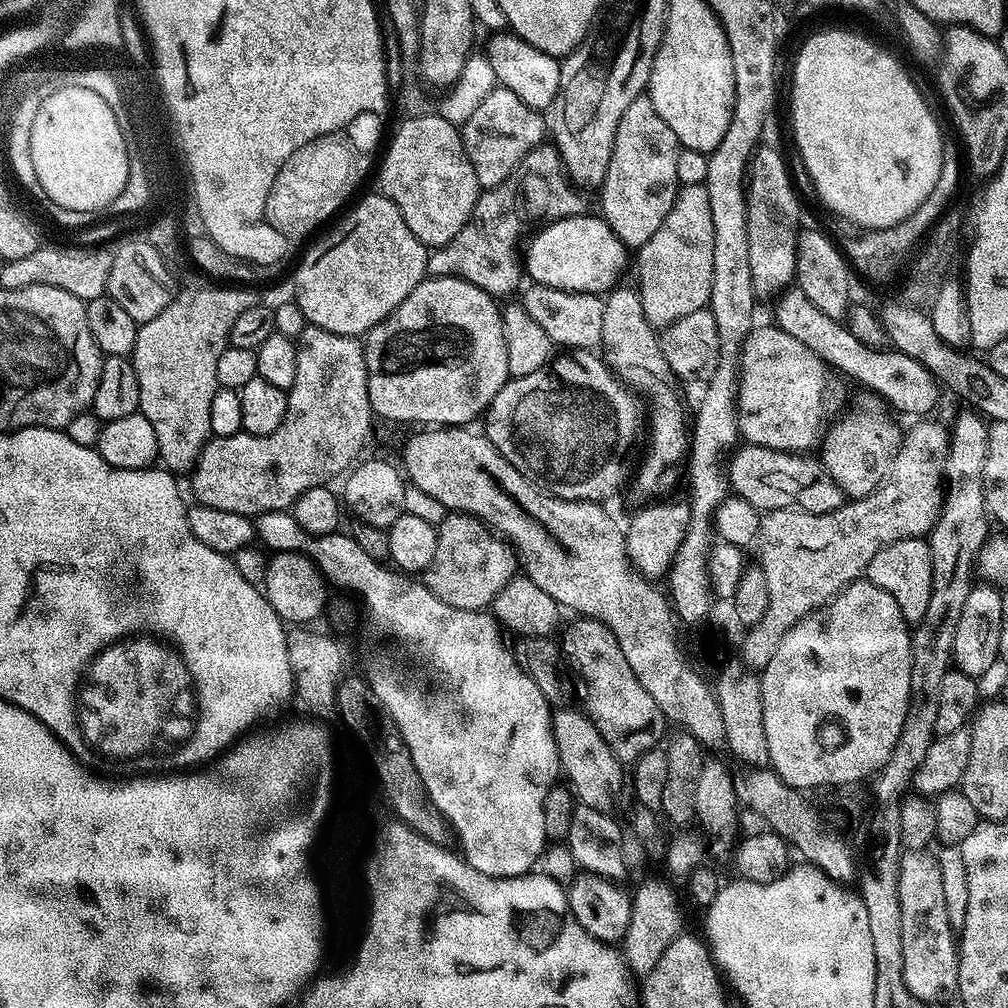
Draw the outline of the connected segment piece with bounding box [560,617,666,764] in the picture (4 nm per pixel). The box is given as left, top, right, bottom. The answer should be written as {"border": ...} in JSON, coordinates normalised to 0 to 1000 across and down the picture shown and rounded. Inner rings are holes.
{"border":[[[583,612],[569,615],[556,645],[579,681],[579,706],[608,749],[619,758],[630,757],[641,743],[650,741],[661,723],[661,715],[652,696],[638,684],[625,657],[618,652],[613,635],[599,618]]]}

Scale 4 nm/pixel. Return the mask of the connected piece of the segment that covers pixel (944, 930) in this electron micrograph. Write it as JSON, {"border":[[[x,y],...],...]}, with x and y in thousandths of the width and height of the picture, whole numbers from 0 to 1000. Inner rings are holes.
{"border":[[[898,844],[895,849],[891,889],[895,895],[897,973],[903,982],[903,986],[910,993],[918,992],[921,996],[937,996],[939,992],[947,993],[952,983],[952,975],[950,974],[950,958],[952,957],[950,929],[942,915],[942,907],[938,903],[938,886],[935,884],[935,863],[924,844]]]}

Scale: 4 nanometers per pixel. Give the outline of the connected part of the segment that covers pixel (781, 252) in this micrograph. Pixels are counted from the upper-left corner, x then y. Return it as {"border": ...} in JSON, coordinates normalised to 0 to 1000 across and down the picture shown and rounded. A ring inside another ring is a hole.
{"border":[[[751,146],[746,152],[740,176],[742,219],[740,232],[744,236],[744,270],[751,295],[769,295],[790,276],[790,235],[794,222],[794,198],[782,172],[782,163],[770,147]]]}

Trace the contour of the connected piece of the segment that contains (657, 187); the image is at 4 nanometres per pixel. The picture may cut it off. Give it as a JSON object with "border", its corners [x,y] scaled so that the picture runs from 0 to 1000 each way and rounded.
{"border":[[[641,93],[629,97],[625,109],[621,109],[613,121],[605,165],[599,182],[593,187],[597,216],[618,240],[620,247],[633,248],[645,240],[653,224],[657,224],[657,216],[665,212],[665,204],[669,204],[669,196],[676,186],[673,181],[675,148],[669,129],[657,121],[657,113],[649,109],[646,97]]]}

